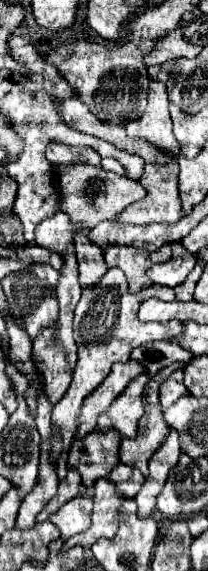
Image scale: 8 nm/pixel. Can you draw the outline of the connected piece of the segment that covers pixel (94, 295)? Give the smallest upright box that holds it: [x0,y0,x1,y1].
[53,268,183,478]

